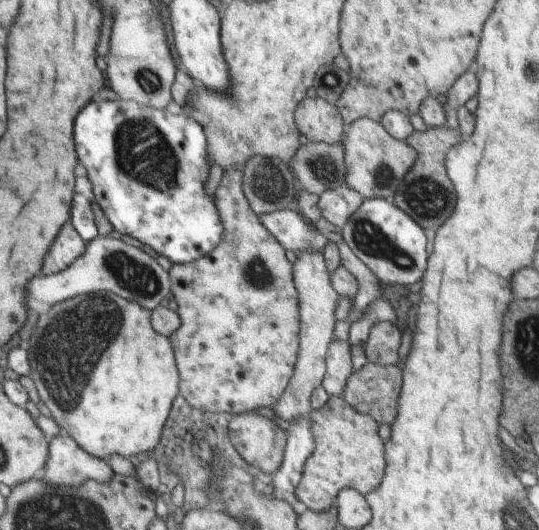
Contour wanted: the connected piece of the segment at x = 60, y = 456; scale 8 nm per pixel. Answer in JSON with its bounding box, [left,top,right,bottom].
[40,432,113,491]

